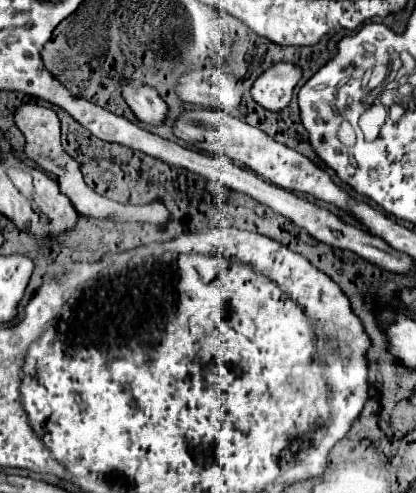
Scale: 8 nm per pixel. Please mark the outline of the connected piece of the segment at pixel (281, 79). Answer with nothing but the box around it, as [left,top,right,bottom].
[250,62,302,114]

